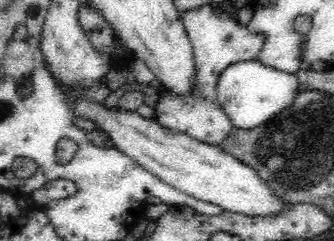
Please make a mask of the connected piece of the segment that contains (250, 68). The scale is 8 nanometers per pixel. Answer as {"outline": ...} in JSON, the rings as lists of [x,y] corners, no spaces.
{"outline":[[[257,59],[244,60],[231,64],[221,72],[216,84],[216,91],[219,103],[231,119],[233,126],[249,130],[261,126],[264,122],[269,121],[272,116],[279,114],[279,111],[283,111],[293,104],[293,100],[299,94],[300,82],[297,78],[296,73],[279,72],[279,70],[271,68],[271,66],[263,66],[262,62]]]}

